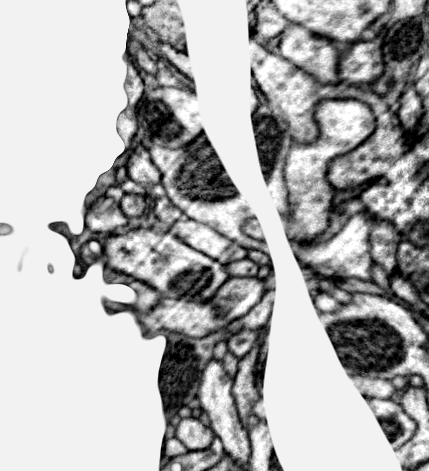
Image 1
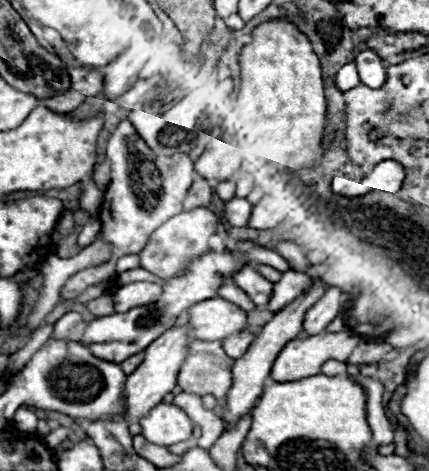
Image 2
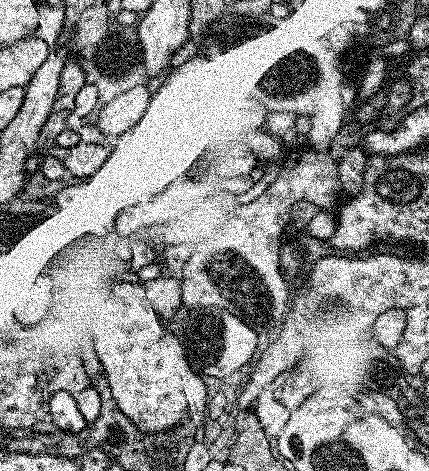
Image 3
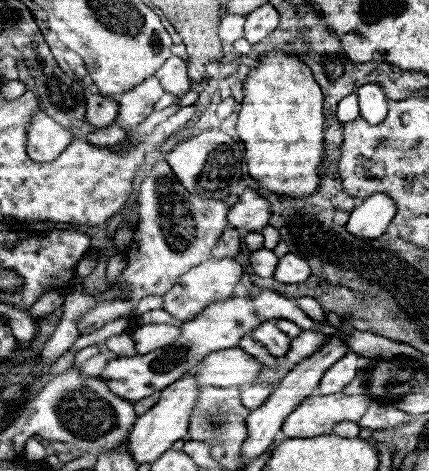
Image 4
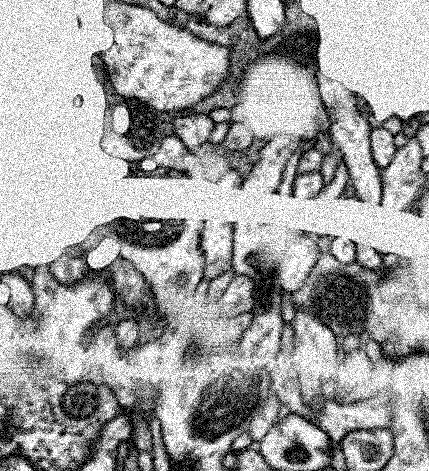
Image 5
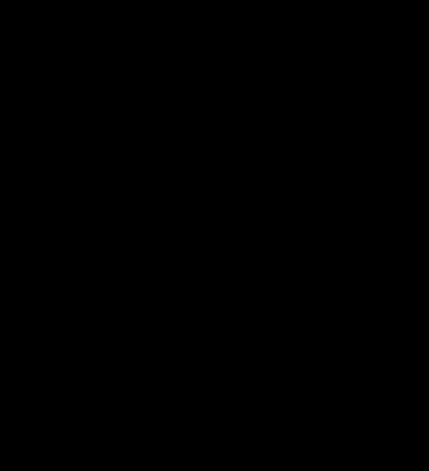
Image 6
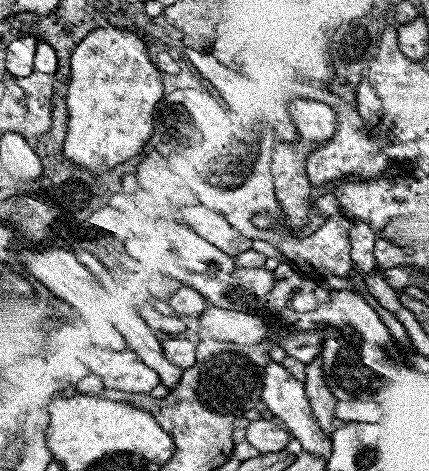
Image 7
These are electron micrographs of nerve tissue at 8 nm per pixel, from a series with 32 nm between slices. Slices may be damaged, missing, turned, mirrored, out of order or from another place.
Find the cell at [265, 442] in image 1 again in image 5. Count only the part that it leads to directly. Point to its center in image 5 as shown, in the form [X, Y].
[297, 445]

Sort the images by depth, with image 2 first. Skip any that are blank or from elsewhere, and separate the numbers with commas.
2, 4, 3, 5, 7, 1

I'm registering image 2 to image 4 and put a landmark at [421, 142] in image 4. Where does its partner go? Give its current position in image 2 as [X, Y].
[425, 102]

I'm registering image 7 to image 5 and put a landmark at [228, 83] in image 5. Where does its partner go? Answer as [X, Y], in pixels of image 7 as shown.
[96, 172]

